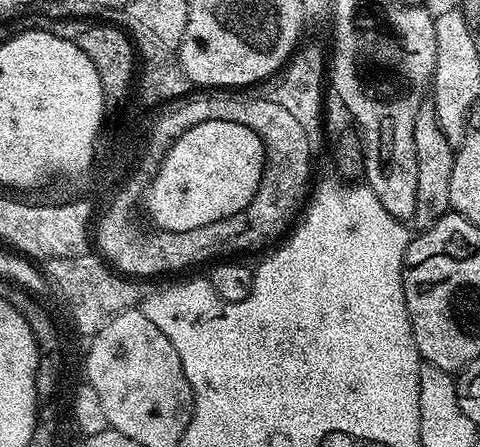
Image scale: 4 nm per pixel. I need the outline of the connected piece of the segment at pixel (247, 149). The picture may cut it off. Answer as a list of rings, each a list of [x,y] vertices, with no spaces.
[[[201,122],[186,130],[166,152],[160,169],[147,188],[148,216],[162,232],[198,230],[202,226],[210,226],[210,222],[218,222],[231,216],[239,217],[250,206],[251,199],[259,190],[264,166],[262,138],[254,130],[234,122]]]

